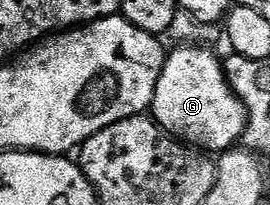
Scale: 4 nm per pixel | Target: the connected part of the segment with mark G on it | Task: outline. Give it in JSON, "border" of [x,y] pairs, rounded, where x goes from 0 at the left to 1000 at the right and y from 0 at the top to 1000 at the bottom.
{"border":[[[696,215],[615,278],[574,429],[559,571],[615,654],[748,741],[867,727],[896,688],[915,590],[907,512],[848,420],[822,288],[804,288],[774,234]]]}

